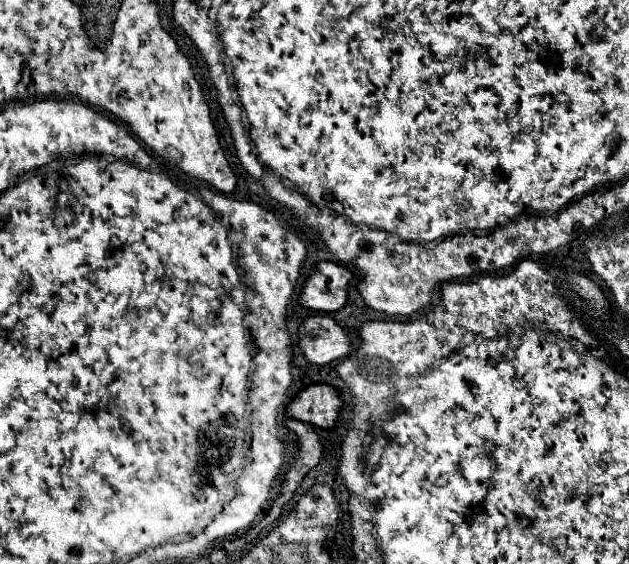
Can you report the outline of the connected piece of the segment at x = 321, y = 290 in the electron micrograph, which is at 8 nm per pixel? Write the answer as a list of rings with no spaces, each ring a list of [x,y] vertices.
[[[319,262],[307,278],[301,294],[301,306],[317,312],[337,312],[347,302],[349,280],[353,274],[335,262]]]

